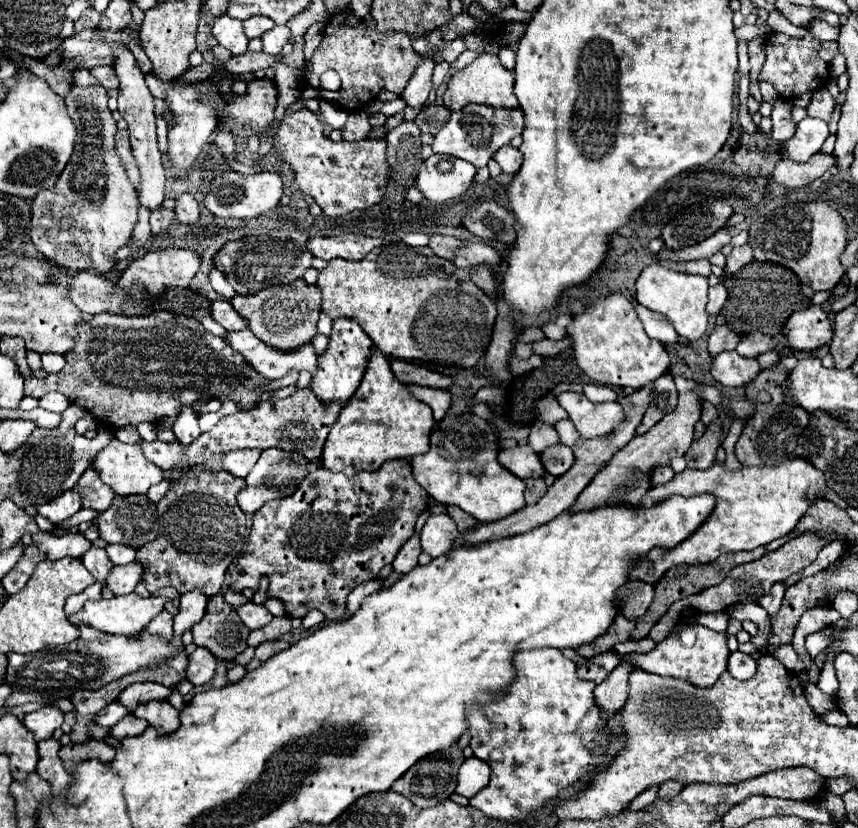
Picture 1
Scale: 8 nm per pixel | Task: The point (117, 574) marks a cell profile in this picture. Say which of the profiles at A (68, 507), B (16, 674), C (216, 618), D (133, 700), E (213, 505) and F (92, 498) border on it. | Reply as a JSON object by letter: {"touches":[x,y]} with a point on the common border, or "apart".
{"A":"apart","B":"apart","C":"apart","D":"apart","E":{"touches":[142,568]},"F":"apart"}

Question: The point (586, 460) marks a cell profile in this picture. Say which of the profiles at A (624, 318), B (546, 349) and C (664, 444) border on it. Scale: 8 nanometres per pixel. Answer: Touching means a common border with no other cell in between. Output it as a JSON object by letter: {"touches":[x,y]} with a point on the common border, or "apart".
{"A":{"touches":[644,384]},"B":"apart","C":{"touches":[584,488]}}

